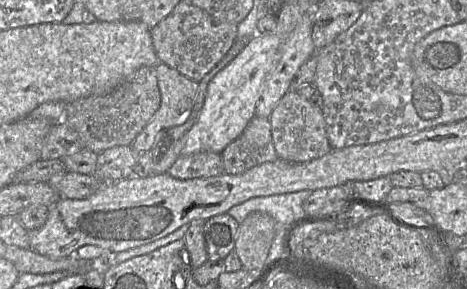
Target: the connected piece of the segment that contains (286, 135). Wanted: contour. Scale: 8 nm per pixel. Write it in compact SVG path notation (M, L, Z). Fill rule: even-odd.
M292 89L280 99L269 120L273 144L280 159L289 162L306 162L322 157L331 150L322 110Z

